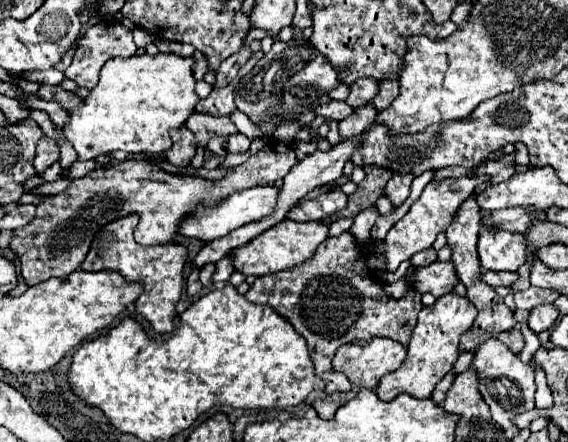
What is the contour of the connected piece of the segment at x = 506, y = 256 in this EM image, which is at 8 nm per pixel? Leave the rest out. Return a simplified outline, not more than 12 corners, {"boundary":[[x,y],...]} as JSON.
{"boundary":[[479,231],[483,269],[517,271],[525,263],[523,233]]}

